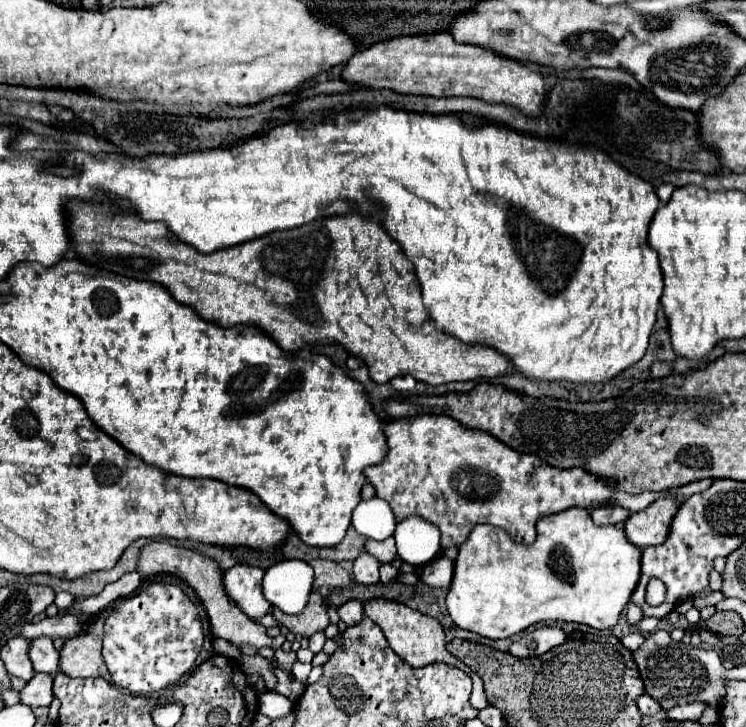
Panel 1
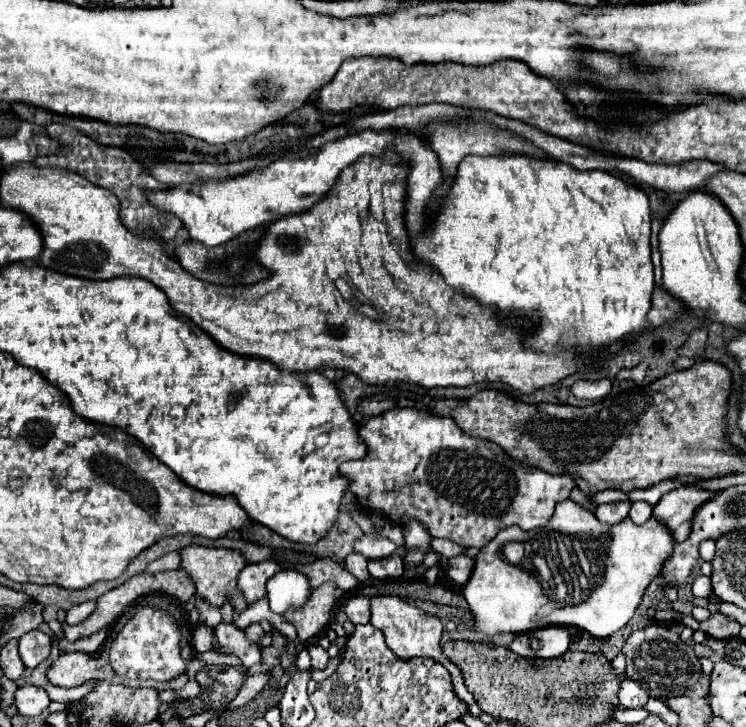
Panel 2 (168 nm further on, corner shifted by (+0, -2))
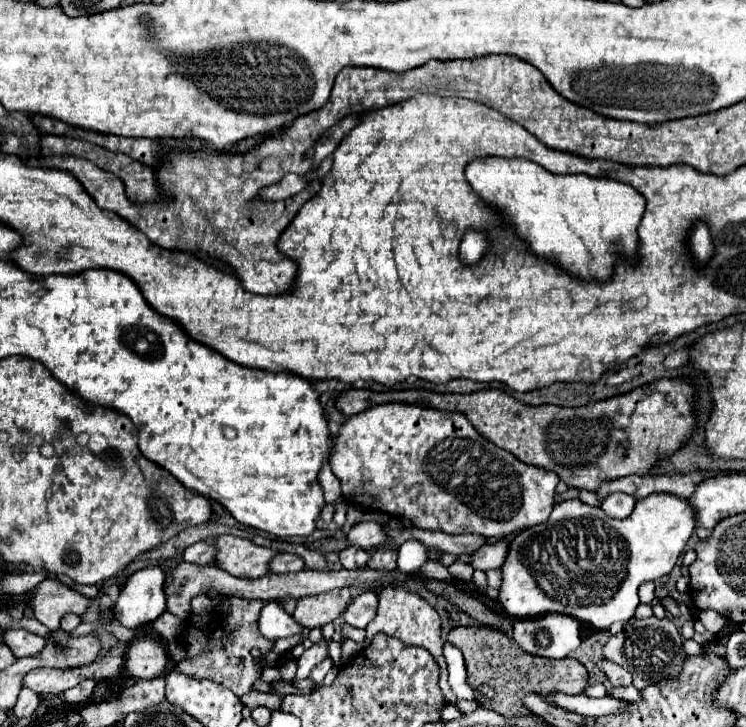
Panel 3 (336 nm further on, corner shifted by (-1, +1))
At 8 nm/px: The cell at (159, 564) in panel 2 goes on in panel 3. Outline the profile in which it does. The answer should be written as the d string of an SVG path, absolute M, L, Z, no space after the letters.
M205 541L195 543L183 551L183 561L187 561L187 563L207 565L207 563L211 563L211 559L215 559L215 549L211 543L205 543Z

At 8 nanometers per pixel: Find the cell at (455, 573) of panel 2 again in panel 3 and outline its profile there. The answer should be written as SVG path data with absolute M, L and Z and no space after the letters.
M499 541L499 543L491 543L491 545L483 545L481 549L471 553L471 565L473 569L481 569L481 571L489 571L489 569L499 569L503 565L503 559L507 555L507 543Z

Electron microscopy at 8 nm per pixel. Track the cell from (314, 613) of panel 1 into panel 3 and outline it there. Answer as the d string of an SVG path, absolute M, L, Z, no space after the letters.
M331 589L327 593L309 595L297 599L297 607L293 611L293 619L305 627L305 631L313 627L323 627L337 619L349 603L349 589Z

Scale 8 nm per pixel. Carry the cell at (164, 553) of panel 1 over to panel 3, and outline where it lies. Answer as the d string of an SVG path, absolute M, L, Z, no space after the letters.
M221 535L213 545L217 549L215 565L243 579L263 577L267 573L267 561L271 561L271 557L277 553L275 549L265 549L233 535Z

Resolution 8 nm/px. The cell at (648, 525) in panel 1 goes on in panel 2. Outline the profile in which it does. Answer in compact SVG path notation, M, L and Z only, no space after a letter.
M680 486L662 496L662 500L654 506L654 514L670 528L672 536L676 536L676 542L682 542L692 532L692 520L698 508L710 502L714 496L714 490L704 490L698 486Z

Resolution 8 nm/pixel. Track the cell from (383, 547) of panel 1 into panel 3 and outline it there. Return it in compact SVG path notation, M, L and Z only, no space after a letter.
M361 521L361 523L355 523L353 529L347 533L347 541L353 545L353 547L363 547L365 551L373 551L377 547L383 547L389 543L389 537L383 529L381 523L377 521Z

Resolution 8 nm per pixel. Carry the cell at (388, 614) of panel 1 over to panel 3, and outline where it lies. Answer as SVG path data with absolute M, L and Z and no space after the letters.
M388 586L385 589L381 589L378 594L378 609L375 619L365 627L365 631L367 631L367 639L371 639L375 633L381 631L381 633L387 633L387 635L399 639L401 643L427 649L437 659L437 663L441 667L439 685L441 685L441 691L445 695L445 701L453 703L453 705L457 703L457 697L455 697L453 689L447 683L447 665L445 665L443 641L441 641L441 617L439 617L439 613L425 599L421 599L419 595L401 587Z

